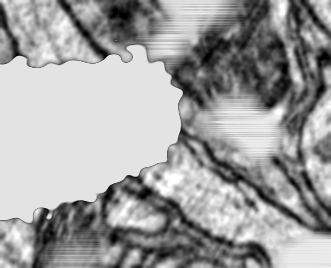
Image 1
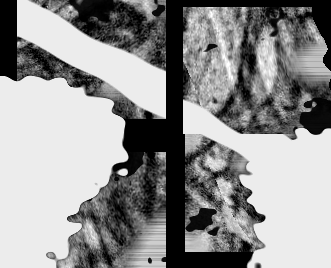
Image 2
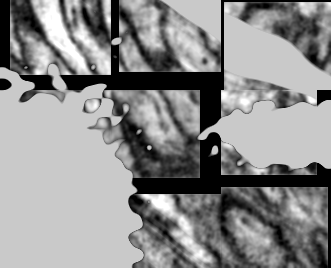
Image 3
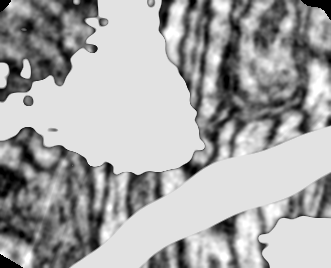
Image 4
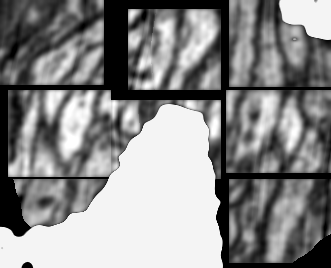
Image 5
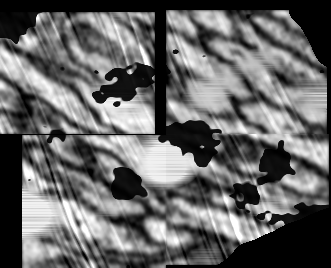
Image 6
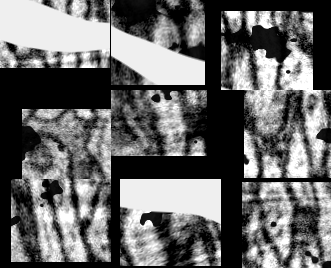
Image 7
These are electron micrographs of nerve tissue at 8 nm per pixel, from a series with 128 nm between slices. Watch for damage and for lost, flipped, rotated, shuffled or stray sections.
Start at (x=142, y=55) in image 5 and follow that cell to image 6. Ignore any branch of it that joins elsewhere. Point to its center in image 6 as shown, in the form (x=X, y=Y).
(x=276, y=122)

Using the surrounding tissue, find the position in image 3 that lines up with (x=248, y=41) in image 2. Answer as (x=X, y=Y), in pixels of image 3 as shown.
(x=194, y=250)

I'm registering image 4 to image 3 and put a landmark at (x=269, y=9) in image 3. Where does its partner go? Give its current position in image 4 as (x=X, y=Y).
(x=294, y=120)

